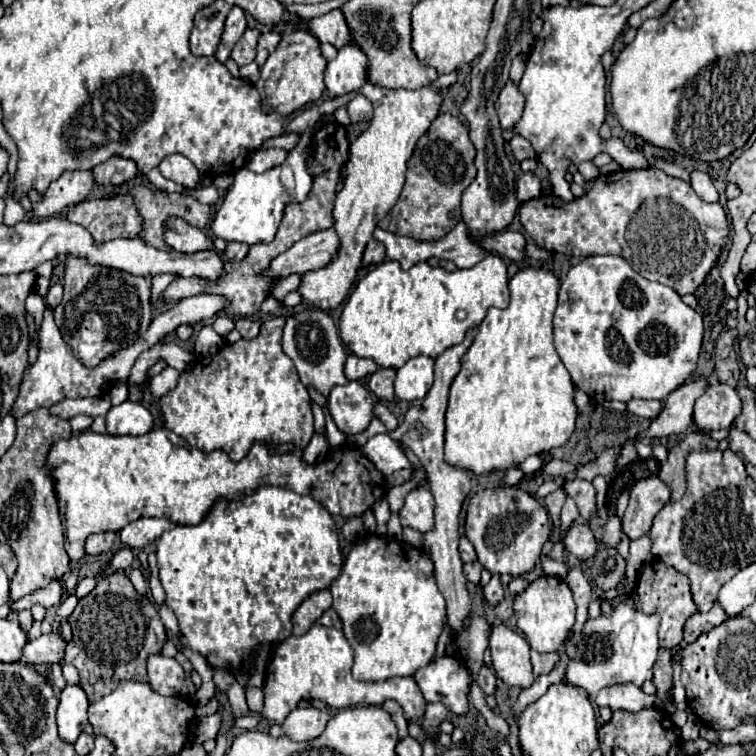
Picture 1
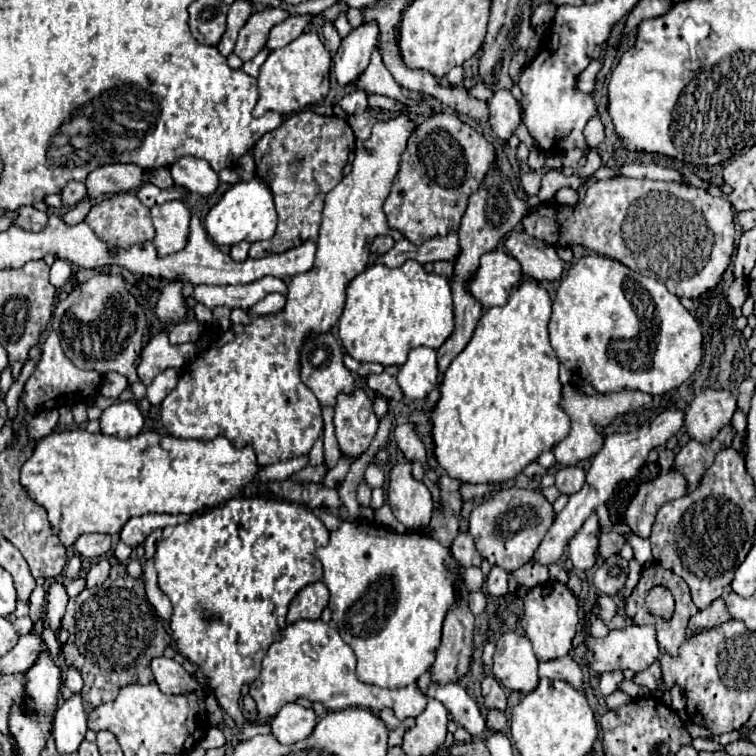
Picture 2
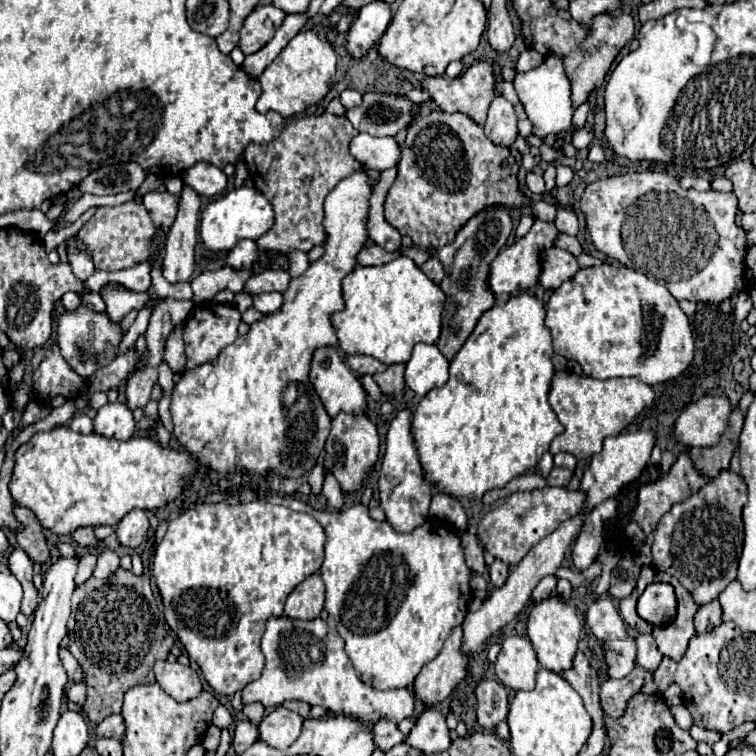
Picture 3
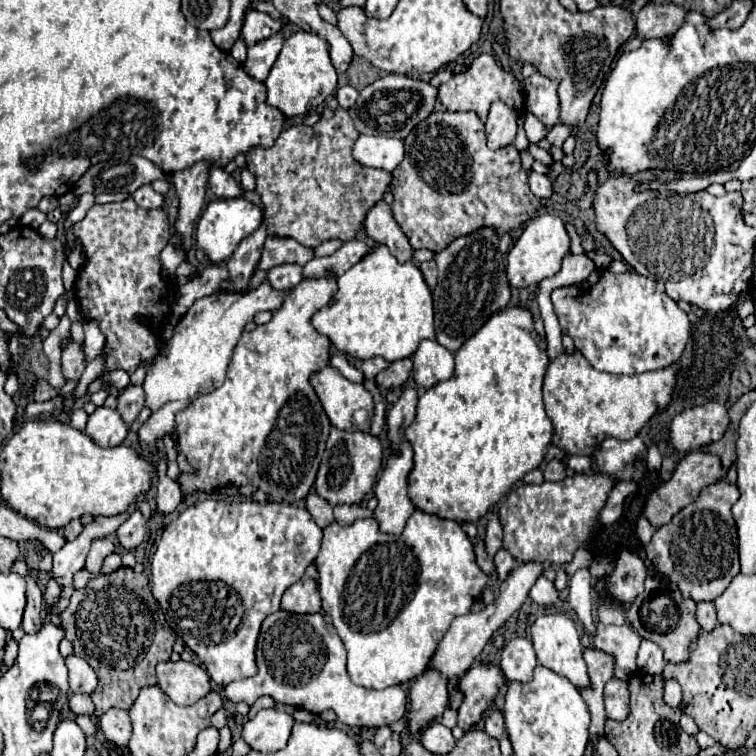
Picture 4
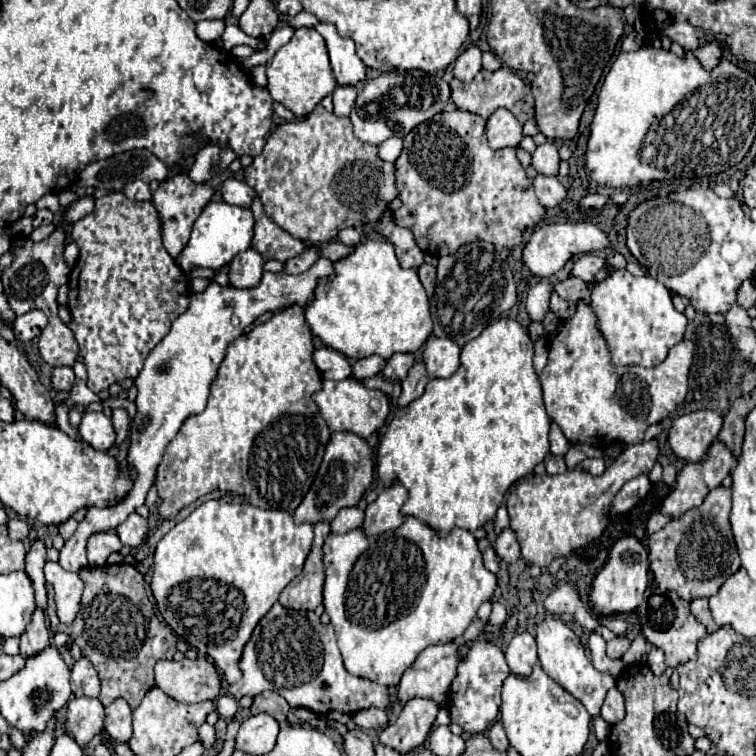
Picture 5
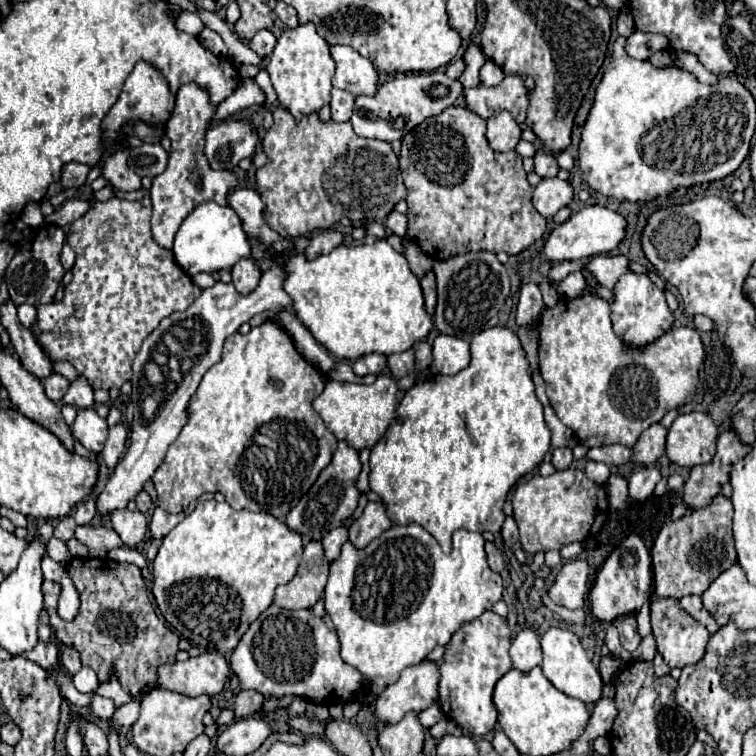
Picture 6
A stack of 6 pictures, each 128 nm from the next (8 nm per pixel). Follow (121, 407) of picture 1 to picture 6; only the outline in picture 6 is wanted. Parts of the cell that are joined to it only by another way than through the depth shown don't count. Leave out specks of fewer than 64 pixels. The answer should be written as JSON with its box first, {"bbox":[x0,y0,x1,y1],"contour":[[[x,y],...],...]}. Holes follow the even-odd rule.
{"bbox":[72,408,108,454],"contour":[[[94,408],[78,410],[78,416],[72,424],[72,436],[92,454],[98,454],[104,448],[104,440],[108,438],[108,424],[104,418],[96,414]]]}

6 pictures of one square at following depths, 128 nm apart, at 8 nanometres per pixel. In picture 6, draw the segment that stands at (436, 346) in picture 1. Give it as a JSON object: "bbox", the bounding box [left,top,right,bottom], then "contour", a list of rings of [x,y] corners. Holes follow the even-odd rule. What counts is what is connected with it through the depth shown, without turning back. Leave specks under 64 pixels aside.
{"bbox":[272,206,626,360],"contour":[[[586,206],[572,214],[564,224],[560,224],[550,238],[546,240],[542,254],[550,262],[562,262],[562,260],[582,260],[592,258],[598,254],[608,254],[618,248],[618,244],[626,236],[626,218],[606,206]],[[376,240],[374,244],[362,246],[340,244],[330,254],[320,254],[314,260],[308,260],[304,252],[296,252],[296,244],[292,244],[292,248],[274,254],[272,260],[286,274],[284,292],[292,298],[296,316],[304,322],[314,340],[320,342],[334,358],[356,360],[372,352],[386,356],[404,352],[410,350],[414,342],[424,340],[434,326],[430,314],[424,310],[424,298],[418,278],[410,272],[406,258],[398,254],[386,240]]]}

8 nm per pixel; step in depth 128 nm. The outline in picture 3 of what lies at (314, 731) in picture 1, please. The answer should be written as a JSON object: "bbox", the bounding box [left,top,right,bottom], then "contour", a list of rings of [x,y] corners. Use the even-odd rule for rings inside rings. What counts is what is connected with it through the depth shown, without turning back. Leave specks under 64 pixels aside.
{"bbox":[258,706,302,750],"contour":[[[278,706],[258,724],[258,740],[264,740],[276,750],[284,750],[300,736],[302,722],[302,716],[286,710],[284,706]]]}

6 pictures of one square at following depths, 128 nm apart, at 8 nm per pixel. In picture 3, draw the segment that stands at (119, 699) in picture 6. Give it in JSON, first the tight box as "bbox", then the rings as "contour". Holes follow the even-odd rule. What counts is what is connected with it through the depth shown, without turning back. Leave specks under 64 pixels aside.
{"bbox":[96,714,125,741],"contour":[[[112,714],[108,718],[104,718],[97,725],[96,735],[104,738],[114,738],[121,741],[125,735],[124,718],[122,714]]]}

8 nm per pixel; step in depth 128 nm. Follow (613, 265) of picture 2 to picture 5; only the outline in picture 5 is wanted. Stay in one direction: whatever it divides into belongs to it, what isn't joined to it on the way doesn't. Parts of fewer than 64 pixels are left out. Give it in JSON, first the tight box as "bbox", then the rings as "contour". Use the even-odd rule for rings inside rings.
{"bbox":[526,270,688,368],"contour":[[[616,270],[606,280],[598,282],[594,286],[590,306],[598,314],[598,328],[608,342],[614,364],[626,364],[626,366],[640,364],[646,368],[658,366],[668,356],[668,350],[684,338],[684,330],[686,330],[686,322],[688,322],[686,316],[672,306],[668,288],[664,284],[660,284],[658,280],[654,280],[652,276],[634,276],[628,270]],[[542,280],[529,289],[526,298],[526,311],[532,321],[542,321],[549,310],[552,282]]]}

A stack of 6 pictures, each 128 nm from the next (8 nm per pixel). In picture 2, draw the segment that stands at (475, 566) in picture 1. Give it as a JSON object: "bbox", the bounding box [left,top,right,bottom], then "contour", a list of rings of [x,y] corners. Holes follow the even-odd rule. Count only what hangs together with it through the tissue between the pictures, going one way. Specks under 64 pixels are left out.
{"bbox":[464,567,484,591],"contour":[[[470,567],[465,570],[464,583],[468,591],[480,591],[484,583],[484,576],[479,567]]]}

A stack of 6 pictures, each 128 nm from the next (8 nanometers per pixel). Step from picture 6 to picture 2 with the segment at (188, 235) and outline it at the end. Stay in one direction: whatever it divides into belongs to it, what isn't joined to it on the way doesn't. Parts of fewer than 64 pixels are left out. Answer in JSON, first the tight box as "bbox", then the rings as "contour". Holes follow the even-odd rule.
{"bbox":[204,178,276,246],"contour":[[[258,178],[230,186],[226,194],[220,198],[220,202],[212,206],[210,212],[206,214],[204,228],[210,240],[218,246],[234,246],[242,240],[246,242],[270,240],[276,232],[276,208],[274,208],[274,196],[270,188],[262,184]]]}

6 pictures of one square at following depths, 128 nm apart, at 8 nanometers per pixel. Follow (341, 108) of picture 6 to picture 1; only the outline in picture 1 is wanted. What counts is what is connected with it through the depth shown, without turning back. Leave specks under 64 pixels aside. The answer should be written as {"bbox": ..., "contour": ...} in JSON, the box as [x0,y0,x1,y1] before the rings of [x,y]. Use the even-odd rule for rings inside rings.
{"bbox":[346,94,372,124],"contour":[[[358,94],[354,100],[350,100],[346,104],[346,110],[348,110],[348,116],[350,116],[352,124],[372,120],[372,102],[364,94]]]}

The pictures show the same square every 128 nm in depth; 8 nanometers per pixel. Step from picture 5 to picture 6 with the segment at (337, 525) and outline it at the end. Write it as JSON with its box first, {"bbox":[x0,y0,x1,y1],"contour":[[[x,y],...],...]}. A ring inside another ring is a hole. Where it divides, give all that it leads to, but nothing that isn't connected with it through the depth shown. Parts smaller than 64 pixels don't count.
{"bbox":[322,522,348,562],"contour":[[[346,522],[338,528],[334,528],[332,532],[328,532],[324,538],[322,538],[322,544],[324,544],[324,556],[328,558],[328,562],[334,562],[338,556],[340,556],[340,550],[342,550],[342,544],[348,542],[348,526]]]}

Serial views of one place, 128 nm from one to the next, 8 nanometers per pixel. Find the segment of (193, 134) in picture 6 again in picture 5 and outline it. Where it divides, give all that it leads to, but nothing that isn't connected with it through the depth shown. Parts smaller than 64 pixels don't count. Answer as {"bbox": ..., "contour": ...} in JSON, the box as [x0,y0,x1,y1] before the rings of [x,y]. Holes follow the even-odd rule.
{"bbox":[152,172,214,258],"contour":[[[176,172],[174,176],[166,178],[160,182],[158,190],[152,194],[152,204],[158,210],[160,216],[160,230],[162,230],[162,244],[168,250],[168,254],[172,258],[176,258],[184,246],[188,244],[188,236],[192,230],[194,220],[200,216],[202,208],[212,200],[214,190],[204,182],[204,184],[196,184],[188,172]]]}

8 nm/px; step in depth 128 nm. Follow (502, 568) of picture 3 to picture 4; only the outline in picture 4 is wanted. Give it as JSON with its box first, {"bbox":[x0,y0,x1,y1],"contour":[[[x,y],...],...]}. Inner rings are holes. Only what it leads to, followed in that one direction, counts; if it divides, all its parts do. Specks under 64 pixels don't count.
{"bbox":[494,548,516,580],"contour":[[[500,548],[494,556],[494,564],[496,564],[496,570],[498,570],[498,578],[504,580],[510,574],[510,570],[516,566],[516,558],[506,548]]]}

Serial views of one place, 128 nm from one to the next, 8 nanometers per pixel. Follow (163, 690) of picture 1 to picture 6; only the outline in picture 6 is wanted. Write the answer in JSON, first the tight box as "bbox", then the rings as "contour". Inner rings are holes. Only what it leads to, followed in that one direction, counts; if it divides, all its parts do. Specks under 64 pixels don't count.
{"bbox":[112,652,230,728],"contour":[[[206,652],[186,662],[164,664],[158,668],[160,688],[174,690],[186,696],[220,694],[230,674],[228,660],[220,652]],[[132,700],[132,702],[124,704],[124,706],[120,706],[120,708],[114,712],[114,716],[112,716],[112,724],[130,728],[130,726],[136,722],[138,710],[140,710],[140,702],[136,702],[136,700]]]}

